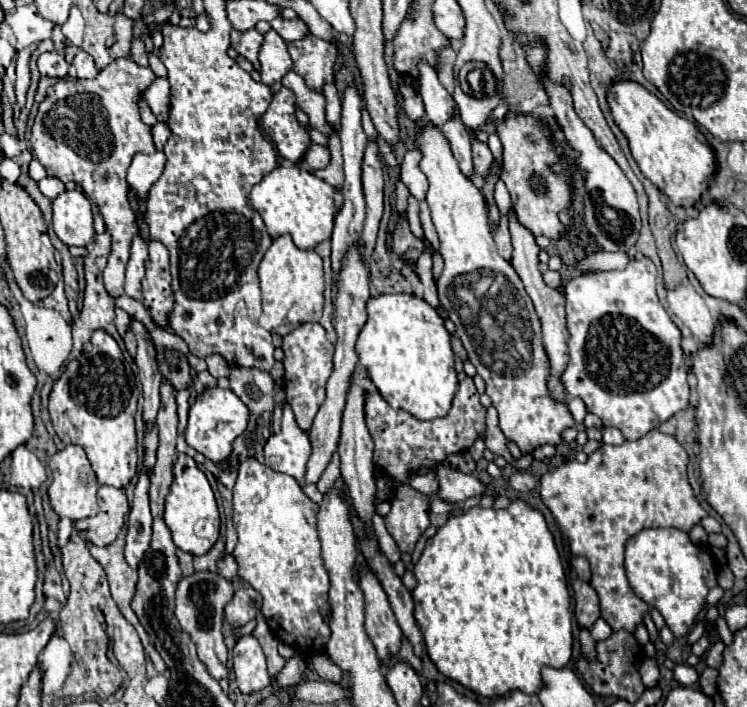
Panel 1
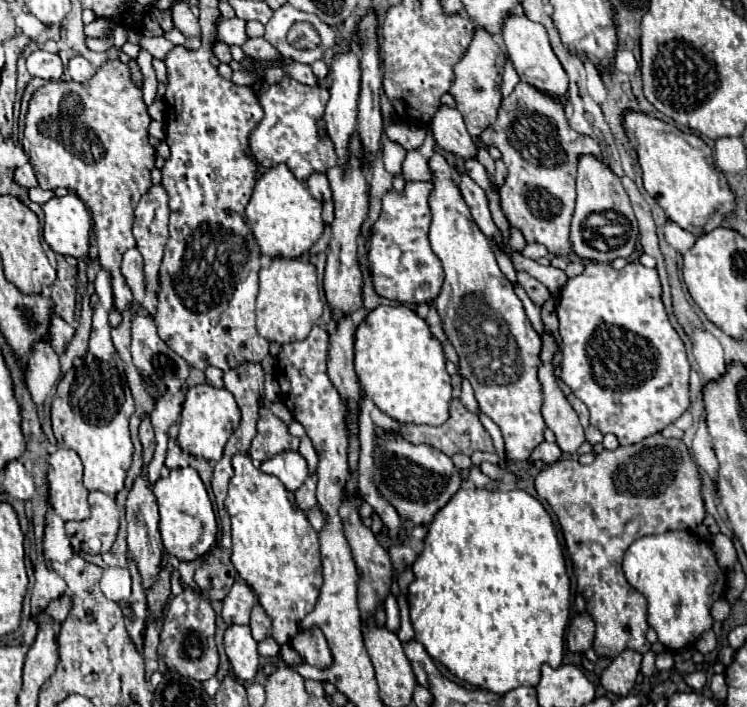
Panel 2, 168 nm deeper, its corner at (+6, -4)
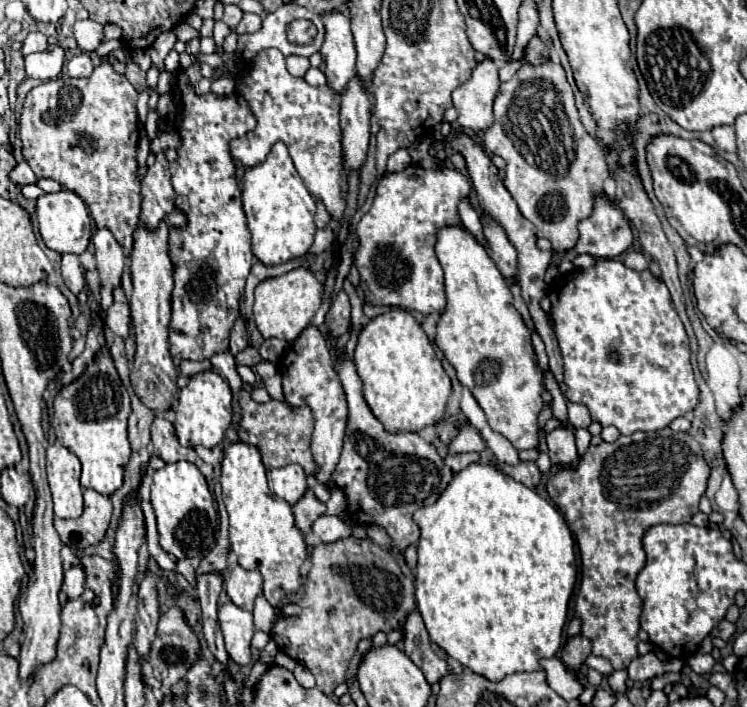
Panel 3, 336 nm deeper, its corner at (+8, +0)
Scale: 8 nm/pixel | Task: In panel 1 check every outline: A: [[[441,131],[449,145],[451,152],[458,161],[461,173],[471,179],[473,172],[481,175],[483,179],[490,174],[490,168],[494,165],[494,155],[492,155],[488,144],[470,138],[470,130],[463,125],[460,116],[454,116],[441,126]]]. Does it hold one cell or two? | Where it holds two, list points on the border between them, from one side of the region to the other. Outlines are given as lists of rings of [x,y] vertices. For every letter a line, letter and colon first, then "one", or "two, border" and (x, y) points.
A: two, border (472, 140), (471, 158), (474, 171)

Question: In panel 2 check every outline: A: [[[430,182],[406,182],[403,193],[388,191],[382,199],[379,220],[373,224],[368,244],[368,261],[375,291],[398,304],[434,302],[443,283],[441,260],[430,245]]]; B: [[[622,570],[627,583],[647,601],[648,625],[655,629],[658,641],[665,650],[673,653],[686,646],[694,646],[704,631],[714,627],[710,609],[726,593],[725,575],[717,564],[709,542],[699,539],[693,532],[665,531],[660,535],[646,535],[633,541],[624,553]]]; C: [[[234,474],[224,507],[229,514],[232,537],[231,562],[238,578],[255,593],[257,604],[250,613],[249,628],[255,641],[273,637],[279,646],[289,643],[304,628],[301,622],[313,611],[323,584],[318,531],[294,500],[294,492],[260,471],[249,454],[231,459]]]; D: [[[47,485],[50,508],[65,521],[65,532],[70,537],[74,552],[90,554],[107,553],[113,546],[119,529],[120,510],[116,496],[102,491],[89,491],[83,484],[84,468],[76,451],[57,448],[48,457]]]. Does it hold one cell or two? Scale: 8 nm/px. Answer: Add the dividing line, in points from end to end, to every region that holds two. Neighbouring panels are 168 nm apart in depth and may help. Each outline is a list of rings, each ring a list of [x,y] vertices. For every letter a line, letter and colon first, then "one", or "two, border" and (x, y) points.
A: one
B: one
C: two, border (257, 604), (264, 610), (270, 621), (270, 635)
D: two, border (90, 492), (87, 496), (89, 516), (82, 520), (68, 520), (66, 522)

